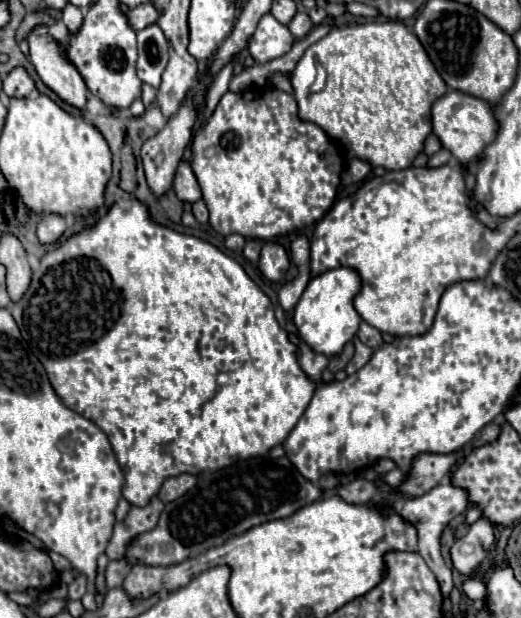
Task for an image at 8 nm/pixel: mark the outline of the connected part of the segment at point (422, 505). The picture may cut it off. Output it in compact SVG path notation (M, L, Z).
M442 482L440 486L432 488L430 492L418 496L418 498L410 498L404 502L402 510L400 510L400 516L412 524L418 532L418 552L420 556L426 560L426 564L430 566L430 570L436 574L438 582L440 582L440 588L442 588L442 594L448 596L450 590L452 590L452 572L446 568L442 556L440 556L440 536L442 536L442 530L448 526L448 522L462 514L464 510L468 508L468 496L466 496L466 490L460 490L456 486L450 486L448 482Z

